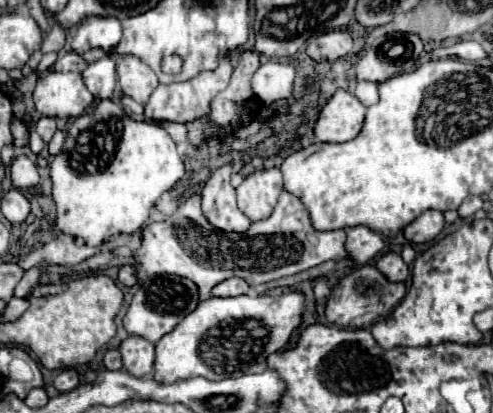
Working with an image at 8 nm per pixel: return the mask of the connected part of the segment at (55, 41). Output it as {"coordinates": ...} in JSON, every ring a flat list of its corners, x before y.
{"coordinates":[[53,23,49,33,43,37,43,45,41,51,49,53,49,51,61,51,65,45,65,29,59,23]]}

